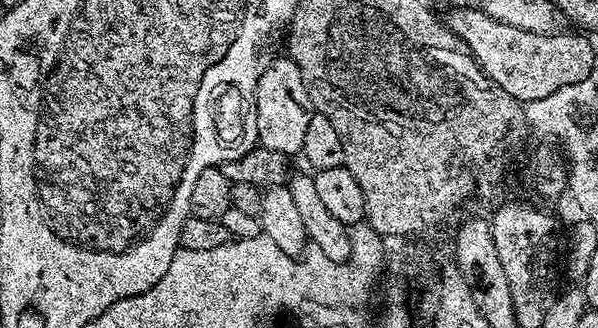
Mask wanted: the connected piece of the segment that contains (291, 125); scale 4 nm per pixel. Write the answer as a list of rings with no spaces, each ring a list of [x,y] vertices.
[[[280,57],[268,67],[266,64],[256,78],[253,96],[253,131],[259,134],[258,146],[273,149],[288,157],[298,156],[303,149],[308,114],[307,90],[295,62]]]

